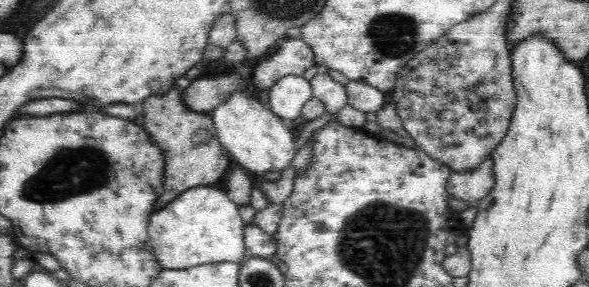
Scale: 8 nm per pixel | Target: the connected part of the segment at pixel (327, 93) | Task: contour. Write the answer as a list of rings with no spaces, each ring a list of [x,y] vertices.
[[[328,72],[316,74],[309,81],[313,97],[321,100],[325,104],[325,110],[331,113],[331,117],[336,118],[335,114],[347,104],[345,85],[332,79]]]

